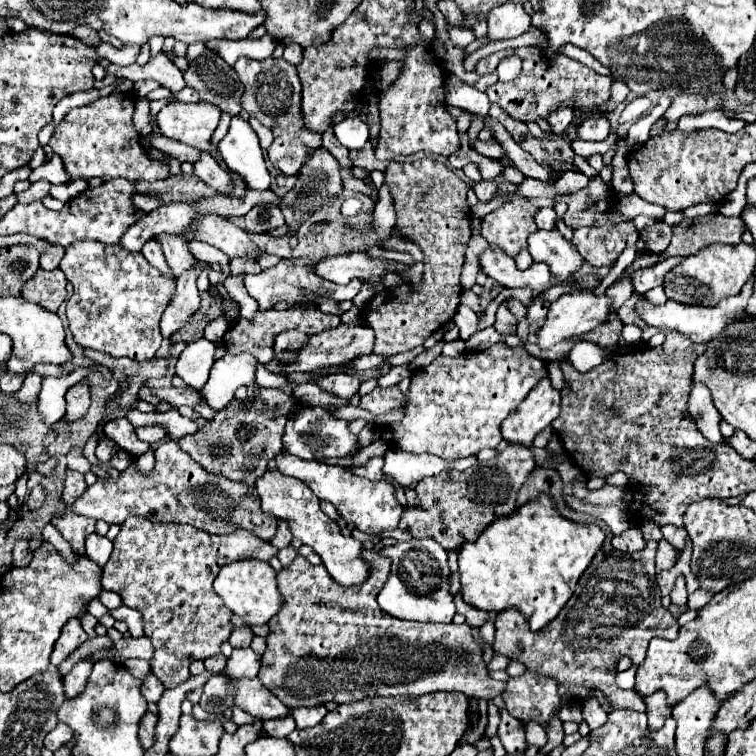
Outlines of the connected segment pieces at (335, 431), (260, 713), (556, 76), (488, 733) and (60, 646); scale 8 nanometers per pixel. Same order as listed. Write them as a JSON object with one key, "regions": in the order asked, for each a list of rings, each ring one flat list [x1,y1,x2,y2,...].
{"regions":[[[302,408,296,412,296,418,288,420,286,432,284,432,284,450,288,454,294,454,304,460,314,460,314,458,324,458,324,456,356,456,360,452,360,442,358,436,348,430,348,422,342,418,332,416,330,412,322,408]],[[258,678,230,680,230,690,234,692,234,704,254,718,272,720,290,714,290,710,270,690,266,690]],[[536,46,530,48,516,48,516,50,502,50,496,54,490,54,488,58,482,58,476,66,478,74,490,74,496,70,498,62,506,56,518,56,522,60,522,72,510,80,510,82,496,82,492,88,486,88,486,94,492,104,498,104,508,116,520,122,534,122,538,116,548,118,552,110,558,108,560,102,572,100,576,108,584,106,600,106,610,98,610,84,612,80,606,76,596,74,594,70,586,68,584,64,568,58,568,56,558,56,556,62,544,60,540,50]],[[491,700,488,701,488,723,486,725,483,738,490,740,497,735,498,726,500,723,499,709]],[[72,618,66,622,66,626,62,628,62,634,60,638,56,640,56,646,54,646,54,652,52,652,52,664,58,666,62,660,66,660,82,642,86,642,88,636,86,632,82,630,82,624,78,618]]]}

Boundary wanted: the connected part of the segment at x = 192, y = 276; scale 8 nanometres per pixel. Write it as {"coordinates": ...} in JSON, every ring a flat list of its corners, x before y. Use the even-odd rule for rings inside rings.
{"coordinates":[[202,262,196,264,194,270,182,274,176,280,176,294,168,308,162,314,160,322,160,334,162,338,170,338,174,332,178,332,200,308,200,292,196,288,196,278,202,272]]}

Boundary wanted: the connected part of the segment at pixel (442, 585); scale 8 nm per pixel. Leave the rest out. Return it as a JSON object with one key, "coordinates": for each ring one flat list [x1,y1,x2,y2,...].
{"coordinates":[[432,538,398,542,390,548,380,550,384,556,392,558,392,570,378,594,378,604,386,614,402,620,416,622,452,622,456,608,454,596,450,594,450,566,446,550]]}

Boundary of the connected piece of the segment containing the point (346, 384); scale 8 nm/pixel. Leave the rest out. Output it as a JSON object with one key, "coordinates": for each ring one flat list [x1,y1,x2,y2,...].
{"coordinates":[[328,374,318,380,318,386,322,390,336,394,338,398,350,400,358,392,360,380,358,380,358,376,352,376,352,374]]}

